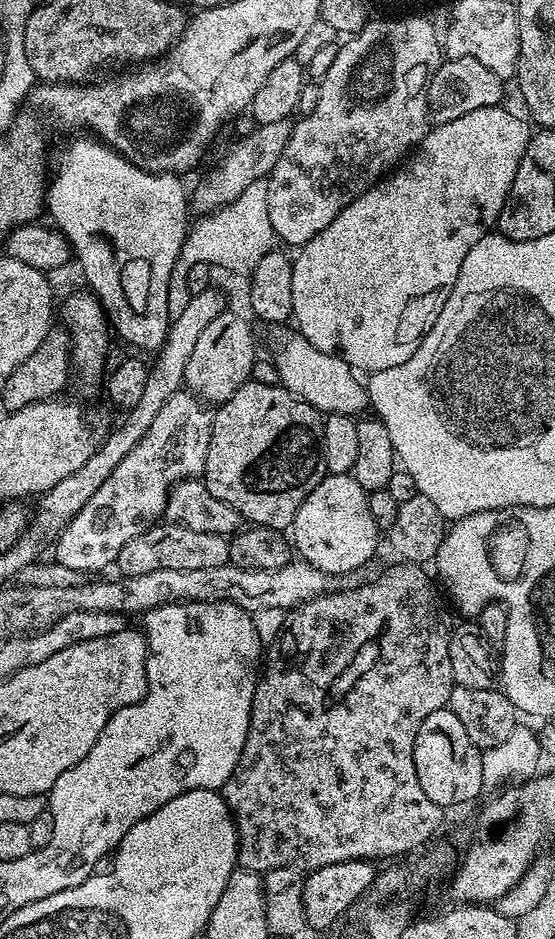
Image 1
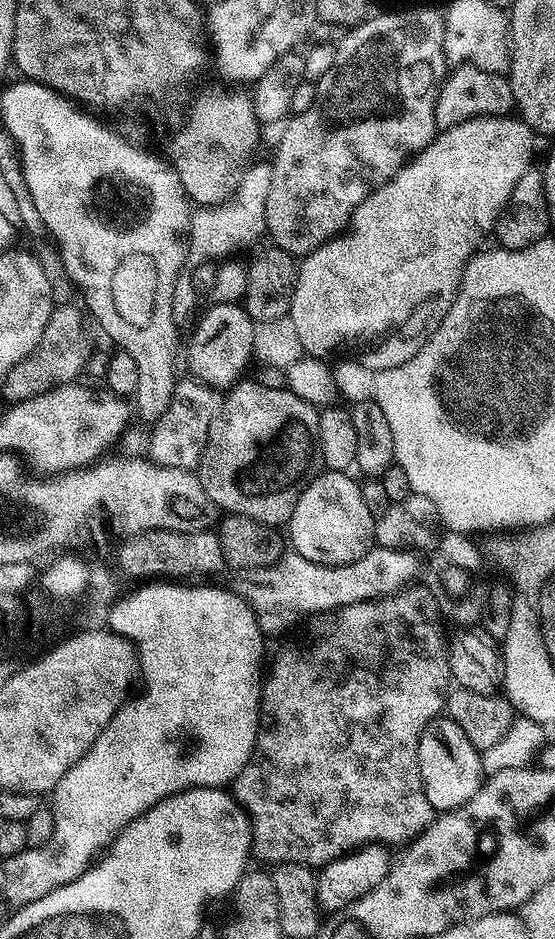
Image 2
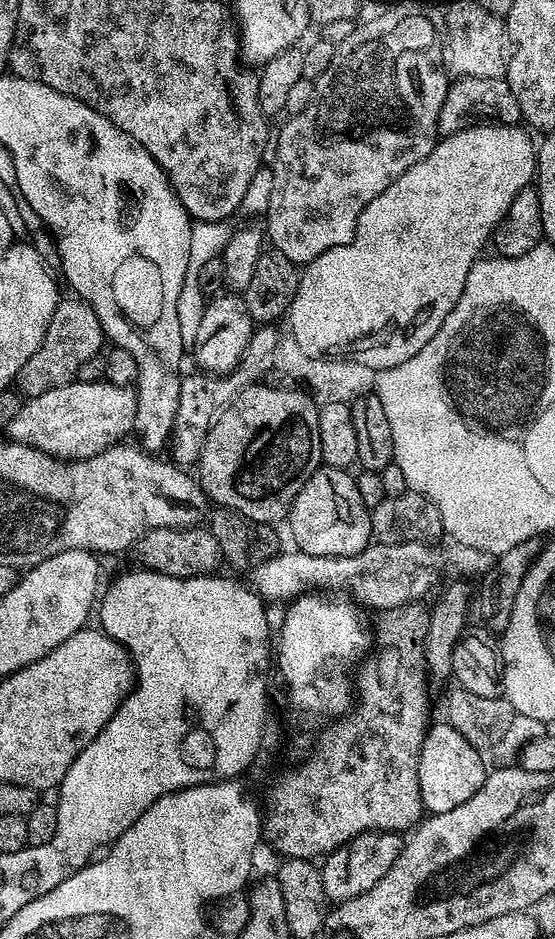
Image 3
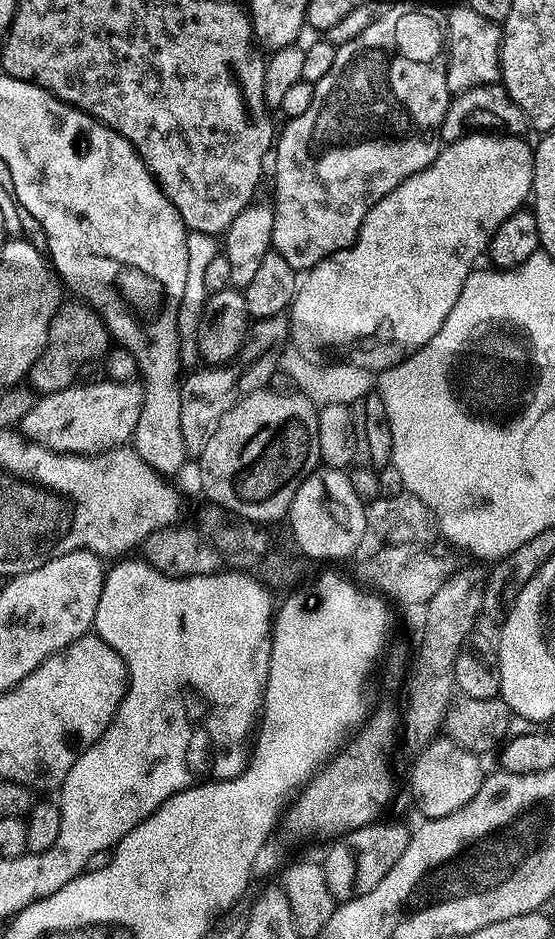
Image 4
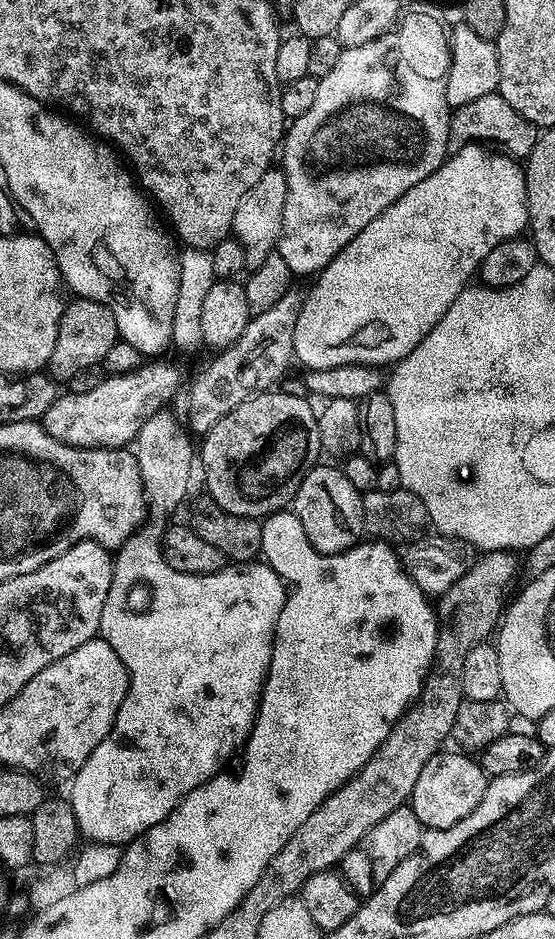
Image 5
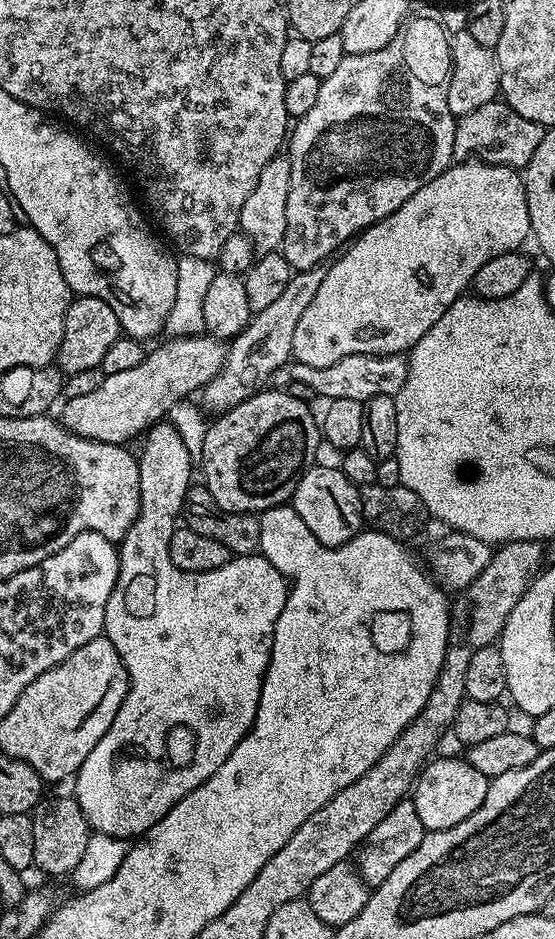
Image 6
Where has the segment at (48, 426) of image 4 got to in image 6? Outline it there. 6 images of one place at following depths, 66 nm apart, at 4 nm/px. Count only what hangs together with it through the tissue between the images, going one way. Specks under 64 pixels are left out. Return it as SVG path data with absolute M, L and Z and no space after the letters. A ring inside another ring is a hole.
M201 334L198 336L177 336L165 339L165 344L160 344L156 349L149 351L144 361L123 374L110 374L104 377L100 386L95 387L90 394L70 397L63 401L59 409L58 420L69 433L81 436L87 440L97 440L103 444L127 445L138 432L145 433L154 424L159 424L165 419L164 416L179 400L184 400L188 395L199 393L201 388L218 374L218 370L224 361L225 345L214 336Z

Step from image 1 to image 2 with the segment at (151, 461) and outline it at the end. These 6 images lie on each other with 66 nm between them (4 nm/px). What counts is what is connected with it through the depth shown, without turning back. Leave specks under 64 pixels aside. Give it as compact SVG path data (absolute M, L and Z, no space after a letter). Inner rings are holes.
M195 378L187 379L177 379L170 406L153 423L156 425L151 425L150 428L147 455L152 463L159 464L161 468L199 469L200 459L210 434L210 422L214 422L220 409L222 396L217 389L211 388L208 384L201 384Z

